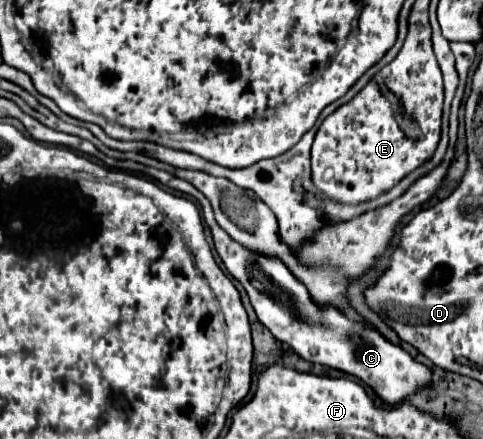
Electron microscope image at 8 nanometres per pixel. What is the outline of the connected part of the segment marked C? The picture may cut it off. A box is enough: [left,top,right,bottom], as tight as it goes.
[128,162,434,406]

